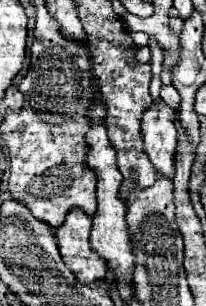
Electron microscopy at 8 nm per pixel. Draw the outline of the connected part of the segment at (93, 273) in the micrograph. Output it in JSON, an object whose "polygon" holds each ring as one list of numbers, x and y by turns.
{"polygon":[[71,209,63,221,63,225,55,231,57,237,57,245,59,245,59,253,63,257,63,263,73,271,73,275,81,281,81,283,93,283,99,281,107,275,107,263,105,259,101,259,91,247,89,247,89,231,91,231,91,219,81,211,81,209]]}

